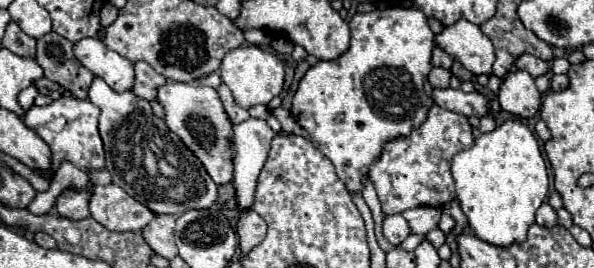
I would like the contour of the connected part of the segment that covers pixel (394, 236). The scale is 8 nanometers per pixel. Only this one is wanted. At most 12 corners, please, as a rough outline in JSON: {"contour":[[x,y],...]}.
{"contour":[[403,215],[383,217],[383,237],[401,243],[409,235]]}

